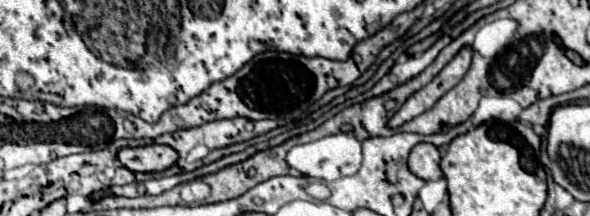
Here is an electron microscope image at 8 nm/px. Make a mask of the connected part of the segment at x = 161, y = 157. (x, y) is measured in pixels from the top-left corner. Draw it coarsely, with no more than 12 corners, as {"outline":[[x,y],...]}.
{"outline":[[171,146],[123,148],[117,158],[133,172],[161,172],[179,154]]}

